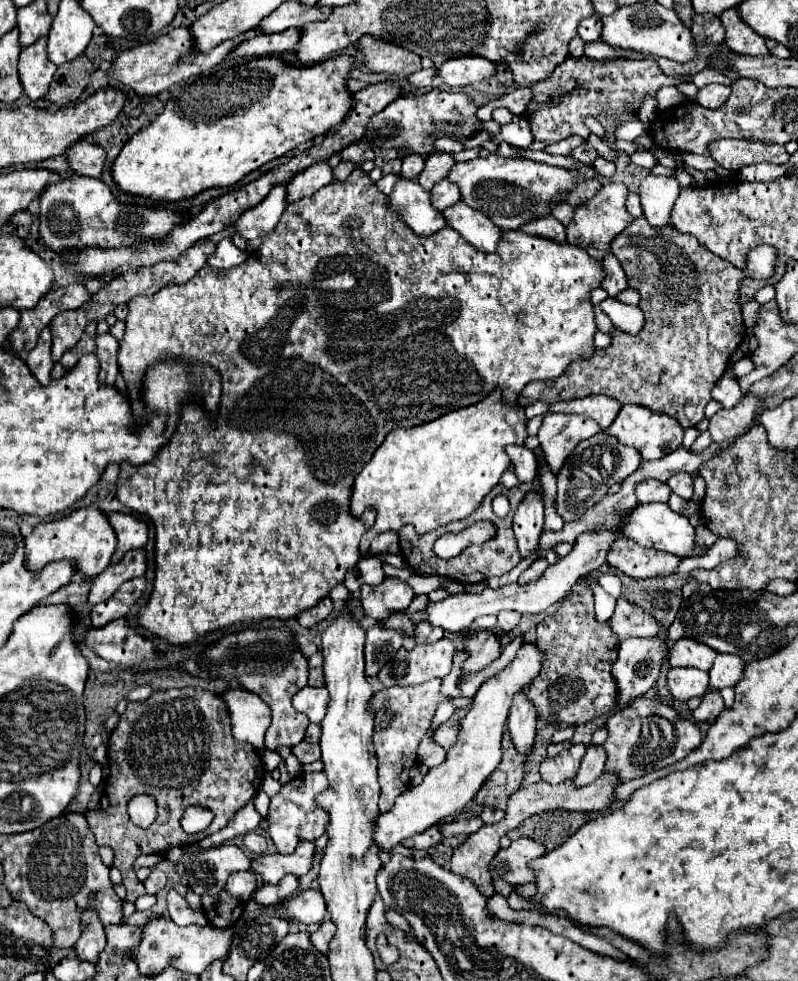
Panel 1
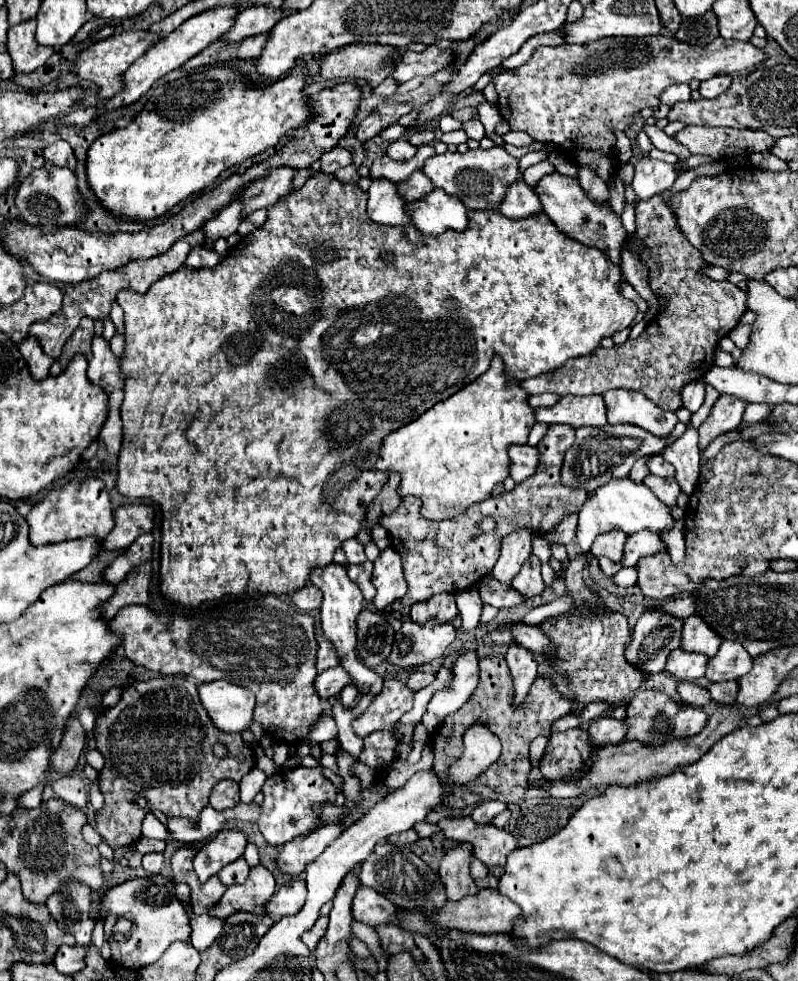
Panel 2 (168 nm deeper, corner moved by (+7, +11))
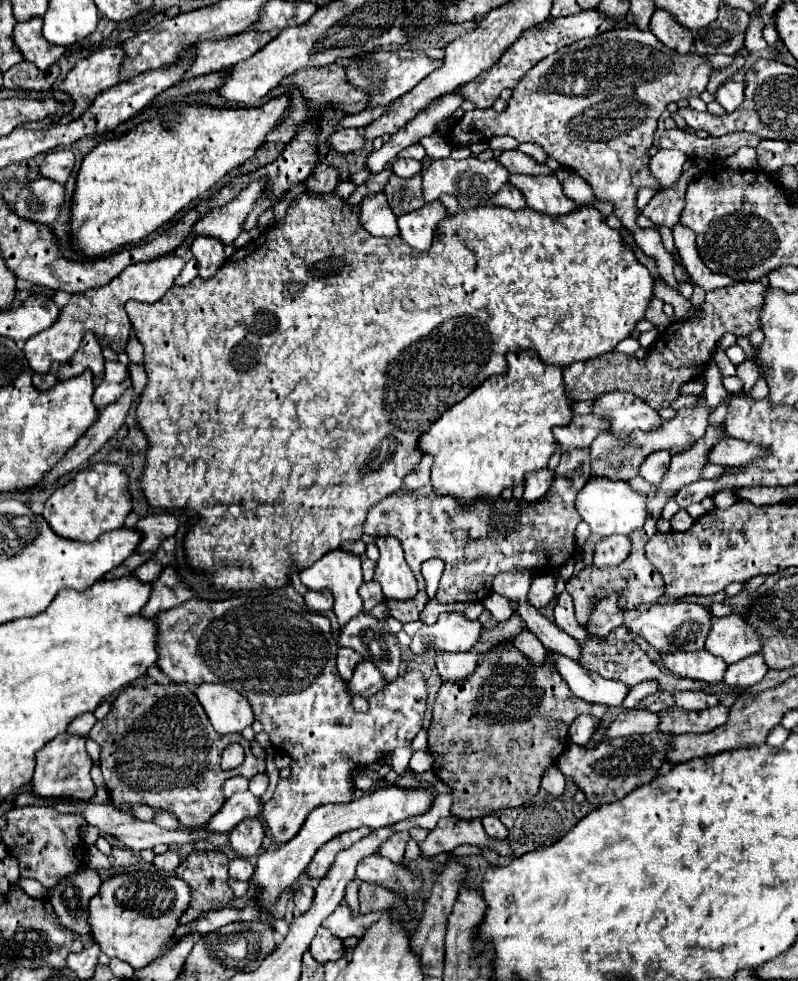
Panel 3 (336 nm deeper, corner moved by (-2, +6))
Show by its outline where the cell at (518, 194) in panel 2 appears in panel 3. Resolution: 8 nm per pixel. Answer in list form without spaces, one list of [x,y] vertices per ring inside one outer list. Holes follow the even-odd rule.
[[[505,184],[505,188],[501,188],[501,192],[497,192],[497,196],[493,196],[491,202],[495,206],[503,206],[509,210],[523,210],[527,206],[523,192],[513,184]]]

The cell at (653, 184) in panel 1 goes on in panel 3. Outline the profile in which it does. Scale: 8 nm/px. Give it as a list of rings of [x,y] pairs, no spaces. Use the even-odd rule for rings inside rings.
[[[659,150],[651,158],[649,170],[651,170],[651,176],[659,182],[661,190],[673,188],[677,184],[685,160],[687,160],[685,152],[679,152],[679,150]]]

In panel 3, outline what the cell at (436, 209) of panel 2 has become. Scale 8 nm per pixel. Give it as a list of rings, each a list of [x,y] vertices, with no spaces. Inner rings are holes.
[[[435,200],[431,204],[425,204],[419,210],[413,210],[409,214],[403,214],[397,218],[399,230],[401,230],[401,238],[413,246],[419,252],[427,252],[431,248],[435,230],[439,226],[441,220],[445,220],[449,214],[445,210],[445,206]]]

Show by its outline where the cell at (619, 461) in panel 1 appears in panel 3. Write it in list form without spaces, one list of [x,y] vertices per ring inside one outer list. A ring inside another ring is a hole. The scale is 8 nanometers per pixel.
[[[701,398],[699,406],[695,410],[689,410],[689,408],[679,410],[673,420],[663,422],[663,426],[657,428],[657,430],[651,430],[651,432],[633,430],[627,438],[617,438],[611,430],[603,432],[591,444],[591,476],[607,476],[609,480],[631,480],[631,478],[635,478],[639,474],[639,466],[643,464],[643,460],[649,454],[659,452],[659,450],[667,450],[669,454],[689,450],[705,434],[707,416],[709,416],[709,410],[707,410],[707,406]]]

